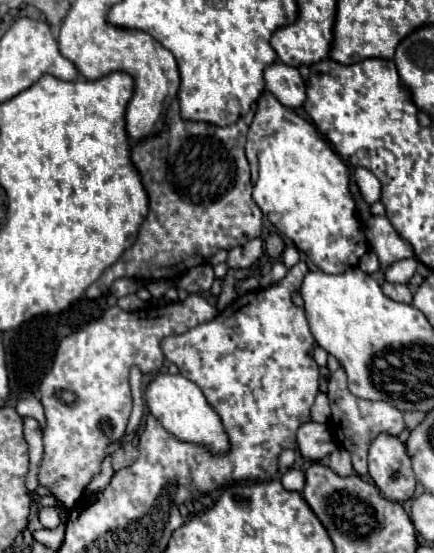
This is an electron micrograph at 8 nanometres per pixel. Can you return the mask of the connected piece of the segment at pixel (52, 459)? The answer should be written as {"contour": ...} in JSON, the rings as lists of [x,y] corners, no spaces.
{"contour":[[[188,296],[182,302],[168,304],[164,312],[124,312],[114,306],[108,308],[96,322],[88,324],[84,330],[66,336],[56,352],[54,366],[40,384],[40,402],[46,412],[46,428],[42,430],[44,438],[44,458],[38,470],[38,482],[44,488],[50,488],[54,498],[72,508],[80,498],[82,490],[92,482],[100,472],[100,466],[106,458],[106,448],[124,438],[126,422],[132,412],[132,392],[128,384],[128,372],[132,366],[140,366],[142,372],[152,372],[152,368],[162,368],[164,352],[162,340],[174,334],[184,334],[190,328],[214,320],[218,310],[210,306],[202,296]]]}

